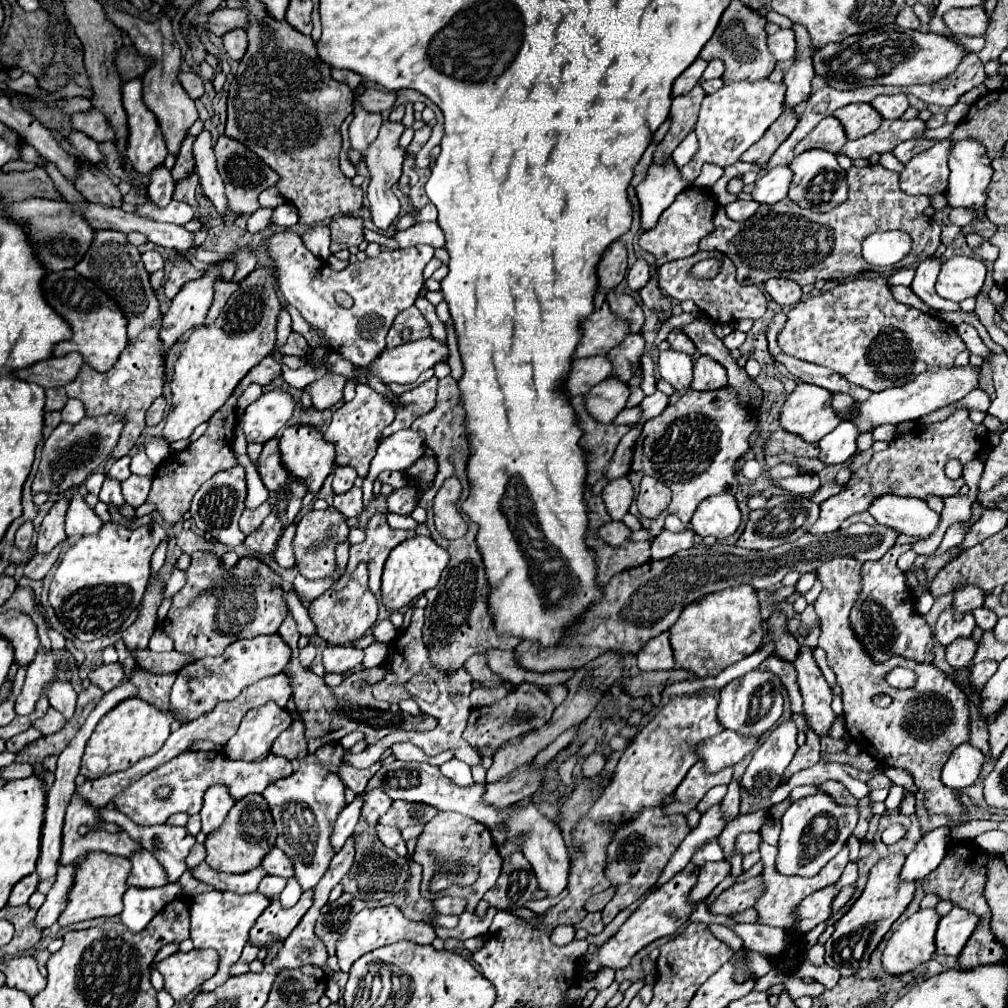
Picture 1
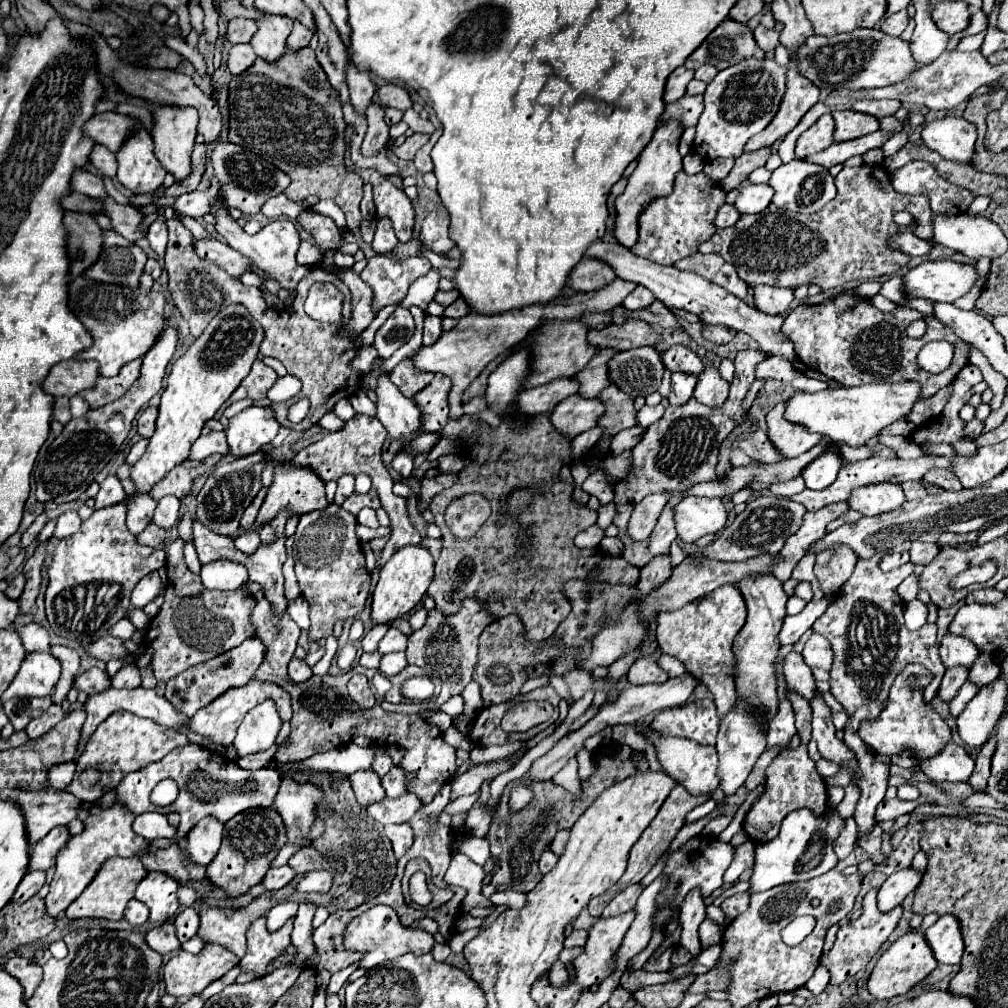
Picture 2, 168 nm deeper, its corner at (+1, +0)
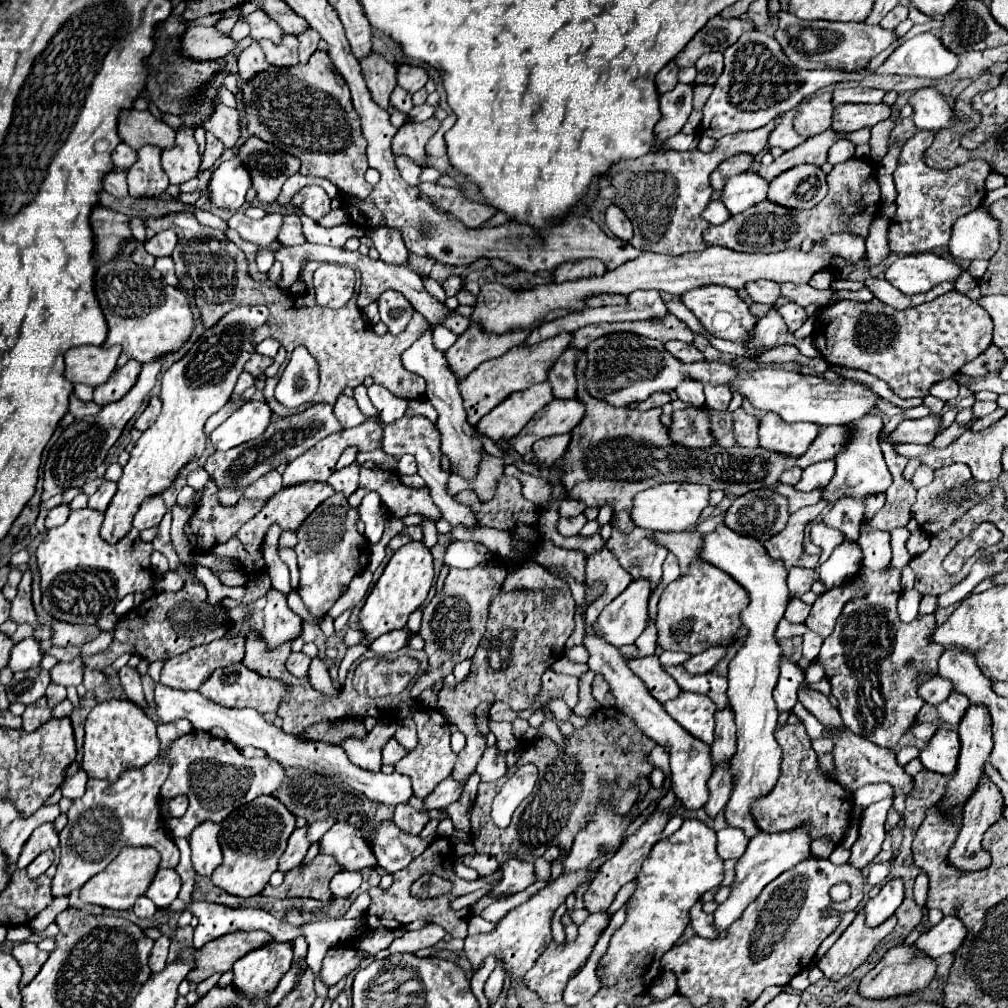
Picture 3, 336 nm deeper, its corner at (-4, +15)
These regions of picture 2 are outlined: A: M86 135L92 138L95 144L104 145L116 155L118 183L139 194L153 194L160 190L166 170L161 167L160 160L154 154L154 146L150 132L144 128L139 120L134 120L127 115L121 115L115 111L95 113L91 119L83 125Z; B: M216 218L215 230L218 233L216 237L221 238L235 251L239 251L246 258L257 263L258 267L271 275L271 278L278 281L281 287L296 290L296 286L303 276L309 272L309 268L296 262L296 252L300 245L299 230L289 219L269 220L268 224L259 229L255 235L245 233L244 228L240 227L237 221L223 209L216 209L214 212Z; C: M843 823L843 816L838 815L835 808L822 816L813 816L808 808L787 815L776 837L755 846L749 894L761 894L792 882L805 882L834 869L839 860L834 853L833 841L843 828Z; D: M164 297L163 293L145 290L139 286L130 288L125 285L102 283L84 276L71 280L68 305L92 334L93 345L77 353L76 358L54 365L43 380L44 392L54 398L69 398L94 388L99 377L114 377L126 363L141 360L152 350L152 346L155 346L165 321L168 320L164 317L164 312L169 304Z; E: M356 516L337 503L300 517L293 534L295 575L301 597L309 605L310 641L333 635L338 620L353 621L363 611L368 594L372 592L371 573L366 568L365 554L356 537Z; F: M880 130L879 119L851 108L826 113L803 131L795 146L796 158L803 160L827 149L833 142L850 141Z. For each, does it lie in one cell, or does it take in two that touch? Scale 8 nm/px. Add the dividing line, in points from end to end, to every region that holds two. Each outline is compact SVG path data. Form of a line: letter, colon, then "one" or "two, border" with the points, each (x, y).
A: two, border (135, 120), (134, 131), (115, 154)
B: one
C: one
D: two, border (76, 358), (95, 360), (98, 363), (98, 370), (101, 375)
E: one
F: two, border (831, 113), (834, 122), (832, 131), (834, 141)

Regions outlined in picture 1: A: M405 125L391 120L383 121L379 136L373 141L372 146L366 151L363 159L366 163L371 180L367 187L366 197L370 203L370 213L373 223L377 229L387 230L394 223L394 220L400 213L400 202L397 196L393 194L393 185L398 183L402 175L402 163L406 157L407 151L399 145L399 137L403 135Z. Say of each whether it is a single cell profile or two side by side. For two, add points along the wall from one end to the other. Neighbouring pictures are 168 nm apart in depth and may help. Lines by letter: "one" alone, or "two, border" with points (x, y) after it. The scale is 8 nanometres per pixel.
A: one

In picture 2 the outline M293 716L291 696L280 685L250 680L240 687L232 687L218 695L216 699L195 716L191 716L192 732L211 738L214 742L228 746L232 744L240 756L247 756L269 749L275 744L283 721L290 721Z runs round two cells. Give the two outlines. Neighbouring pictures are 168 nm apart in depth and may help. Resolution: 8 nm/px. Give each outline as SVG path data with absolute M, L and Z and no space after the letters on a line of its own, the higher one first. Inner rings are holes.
M250 680L245 685L223 691L222 695L218 695L208 706L199 709L195 716L191 716L191 728L189 730L211 738L220 745L228 746L236 738L238 726L244 720L244 716L248 714L248 711L266 700L273 701L282 722L290 721L290 718L293 716L293 709L291 707L291 696L288 691L274 683Z
M266 700L244 716L231 744L240 756L265 751L275 744L282 723L273 701Z

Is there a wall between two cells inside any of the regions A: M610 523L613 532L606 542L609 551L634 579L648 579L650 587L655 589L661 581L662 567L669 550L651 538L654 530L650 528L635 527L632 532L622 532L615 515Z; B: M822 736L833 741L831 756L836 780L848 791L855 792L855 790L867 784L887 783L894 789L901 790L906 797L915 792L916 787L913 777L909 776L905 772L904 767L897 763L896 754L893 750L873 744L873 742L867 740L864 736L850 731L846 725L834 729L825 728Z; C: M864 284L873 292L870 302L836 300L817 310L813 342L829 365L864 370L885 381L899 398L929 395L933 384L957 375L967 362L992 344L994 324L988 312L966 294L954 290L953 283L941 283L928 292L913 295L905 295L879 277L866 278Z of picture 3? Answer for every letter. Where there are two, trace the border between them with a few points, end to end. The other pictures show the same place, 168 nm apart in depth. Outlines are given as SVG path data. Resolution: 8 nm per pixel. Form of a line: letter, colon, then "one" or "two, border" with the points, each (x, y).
A: one
B: one
C: two, border (952, 289), (923, 303), (905, 308), (895, 308), (877, 297), (873, 297)

